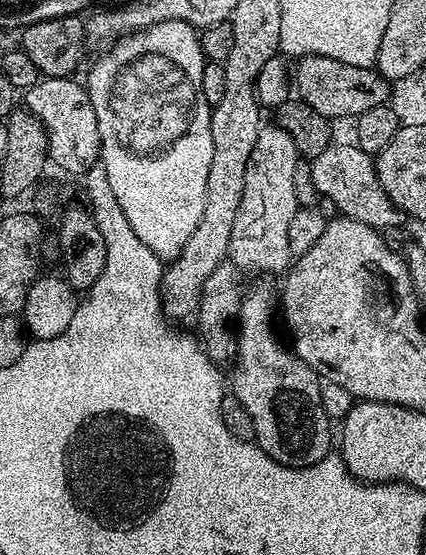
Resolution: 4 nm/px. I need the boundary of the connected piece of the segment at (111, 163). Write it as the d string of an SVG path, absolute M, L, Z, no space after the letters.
M164 21L153 23L143 31L130 31L121 36L113 44L111 51L106 51L90 67L90 72L84 78L84 86L88 97L92 101L92 109L96 109L96 121L100 125L100 141L102 142L102 153L100 165L104 173L108 173L108 185L116 196L117 204L128 218L129 225L136 232L136 237L143 241L144 245L152 249L159 259L169 263L180 253L180 249L187 244L192 237L193 230L200 223L204 213L204 201L207 200L208 168L212 165L212 129L210 128L211 104L206 102L202 92L202 74L207 65L207 58L202 54L199 32L184 21Z

